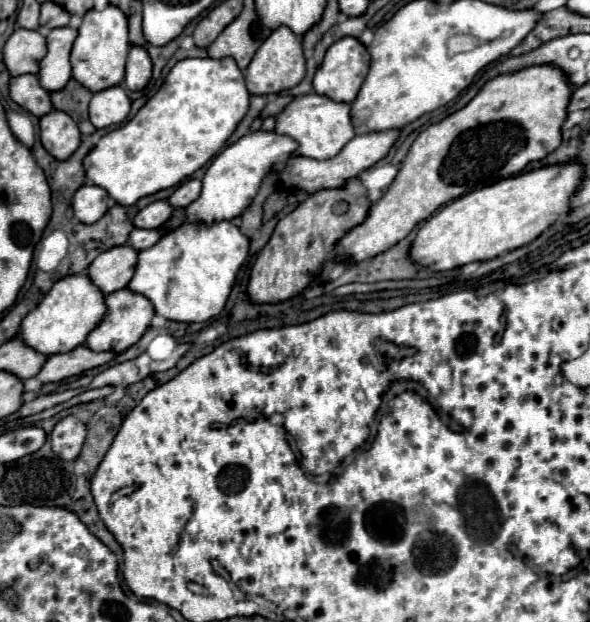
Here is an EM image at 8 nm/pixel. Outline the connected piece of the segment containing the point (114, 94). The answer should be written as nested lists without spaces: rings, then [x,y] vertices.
[[[112,86],[100,92],[94,92],[90,100],[90,120],[96,128],[106,128],[120,124],[128,118],[130,98],[124,86]]]

